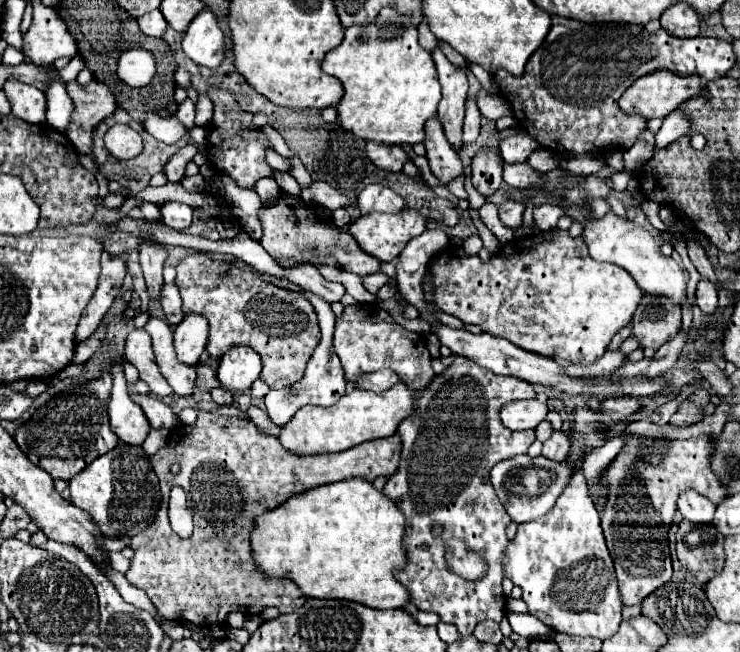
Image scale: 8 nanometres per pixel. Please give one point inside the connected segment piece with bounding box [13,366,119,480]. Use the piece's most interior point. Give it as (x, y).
(66, 434)

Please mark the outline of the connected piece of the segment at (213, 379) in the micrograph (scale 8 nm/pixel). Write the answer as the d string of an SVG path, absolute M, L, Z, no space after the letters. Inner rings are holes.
M199 364L197 368L197 380L195 380L195 388L199 392L211 392L213 388L221 388L221 390L227 390L223 388L223 384L219 382L215 370L209 366L209 364Z

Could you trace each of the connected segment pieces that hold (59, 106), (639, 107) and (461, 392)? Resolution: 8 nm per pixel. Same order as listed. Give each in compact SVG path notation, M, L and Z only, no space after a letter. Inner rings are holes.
M51 78L45 90L45 98L47 98L47 124L53 126L55 130L65 132L73 112L73 104L65 90L65 84L61 84L59 78Z
M659 70L657 74L647 74L635 80L633 86L629 86L625 94L619 98L619 108L625 114L639 114L645 120L665 118L667 114L677 110L683 102L699 96L701 88L703 82L697 76L677 76L677 74L669 74L669 70Z
M457 356L451 366L445 368L443 374L435 376L425 390L417 390L413 400L413 414L407 416L399 426L399 436L403 442L403 454L397 472L387 480L383 494L395 502L395 506L405 514L405 556L407 564L403 570L395 570L395 578L409 590L409 600L419 610L429 610L439 614L441 622L457 626L461 636L469 636L473 628L481 620L495 620L501 622L503 608L505 608L505 594L501 590L503 580L503 564L501 554L509 544L505 536L505 528L511 522L509 514L501 506L491 482L489 470L507 458L517 454L527 454L527 448L535 442L535 430L513 432L503 426L499 420L499 408L511 400L533 399L536 396L533 386L529 382L521 382L519 378L501 378L491 370L485 370L471 362L465 356ZM445 492L457 492L455 498L445 504ZM439 524L443 532L439 536L433 534L433 526ZM461 538L467 542L469 548L477 548L477 552L489 562L489 574L481 582L465 582L463 578L455 576L445 562L445 540Z

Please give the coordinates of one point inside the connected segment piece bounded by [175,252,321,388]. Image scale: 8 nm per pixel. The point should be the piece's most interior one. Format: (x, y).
(282, 326)

